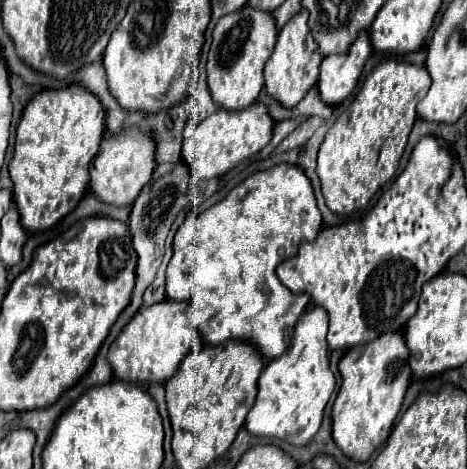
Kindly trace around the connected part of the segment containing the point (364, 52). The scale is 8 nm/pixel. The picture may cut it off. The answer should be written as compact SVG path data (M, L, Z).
M367 31L359 33L359 39L343 55L327 55L321 61L319 71L319 95L327 105L339 105L355 87L365 61L369 59L371 43Z

